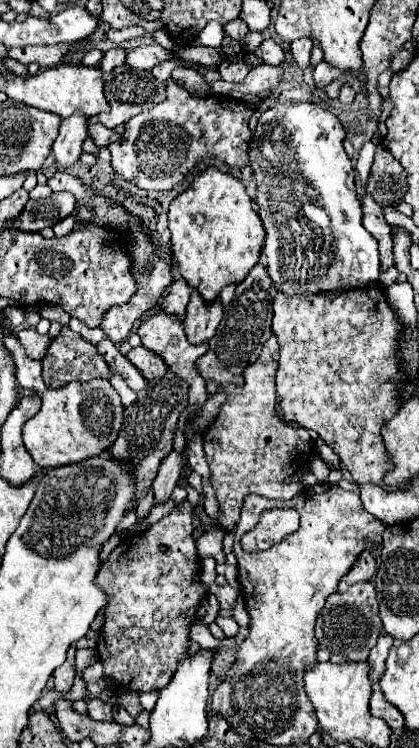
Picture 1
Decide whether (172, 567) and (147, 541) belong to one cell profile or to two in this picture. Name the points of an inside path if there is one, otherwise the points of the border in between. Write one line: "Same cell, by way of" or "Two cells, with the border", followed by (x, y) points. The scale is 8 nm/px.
Same cell, by way of (152, 562)

